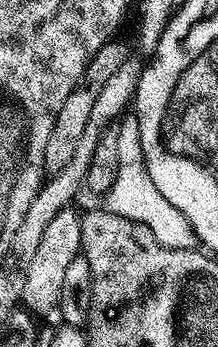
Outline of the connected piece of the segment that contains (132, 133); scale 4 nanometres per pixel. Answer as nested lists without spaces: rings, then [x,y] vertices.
[[[125,115],[120,118],[116,126],[119,135],[119,171],[111,191],[104,194],[103,201],[109,212],[115,215],[123,215],[132,221],[143,223],[163,243],[163,247],[172,249],[196,249],[199,242],[191,223],[179,211],[179,207],[171,207],[163,195],[159,195],[159,187],[151,183],[151,175],[145,166],[145,156],[143,155],[143,143],[139,139],[139,123],[136,116]]]

